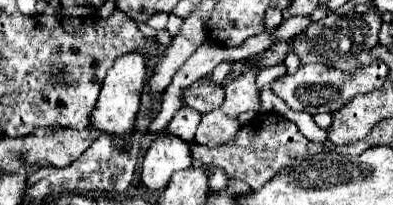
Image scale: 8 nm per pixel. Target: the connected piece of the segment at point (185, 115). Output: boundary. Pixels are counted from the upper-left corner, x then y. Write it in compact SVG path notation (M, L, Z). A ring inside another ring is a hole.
M181 108L177 110L177 114L173 116L173 120L167 126L169 136L177 136L183 142L191 142L195 138L195 130L199 126L199 112L191 112L191 108Z

